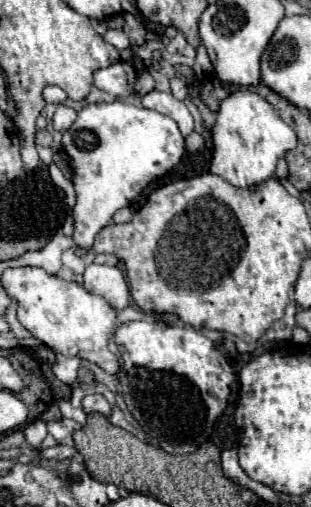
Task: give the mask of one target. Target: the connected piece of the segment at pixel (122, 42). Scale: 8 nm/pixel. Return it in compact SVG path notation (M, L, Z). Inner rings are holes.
M108 29L108 33L104 35L104 41L114 45L116 49L130 49L132 47L132 41L128 39L128 35L122 29Z

